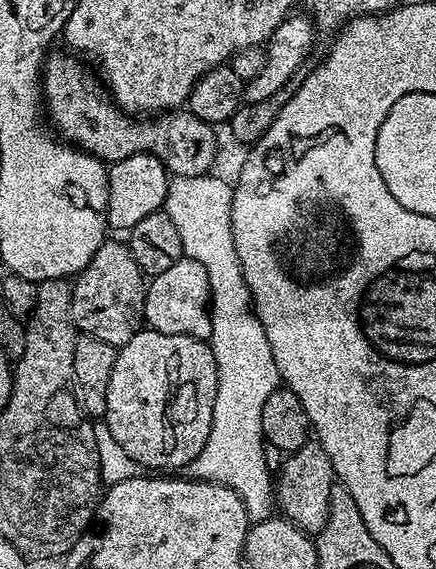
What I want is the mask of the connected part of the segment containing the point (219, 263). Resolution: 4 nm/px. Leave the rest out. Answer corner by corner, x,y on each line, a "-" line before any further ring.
196,175
195,177
171,176
170,186
166,192
165,213
176,223
176,231
180,231
182,252
189,260
200,263
204,271
208,271
210,284
210,335
208,344
218,364
218,382
216,383
216,407
212,407
212,431
208,431
208,443
200,450
200,455
192,459
188,473
195,481
211,481
220,483
236,495
242,497
246,513
251,522
267,521
275,512
275,482
272,472
265,463
266,442
262,435
262,416
264,403
272,391
280,387
278,364
272,359
272,347
268,343
266,329
263,328
254,314
254,300
250,294
248,283
244,279
244,271
240,267
240,255
236,255
236,243
232,239
232,195
231,182
215,175

